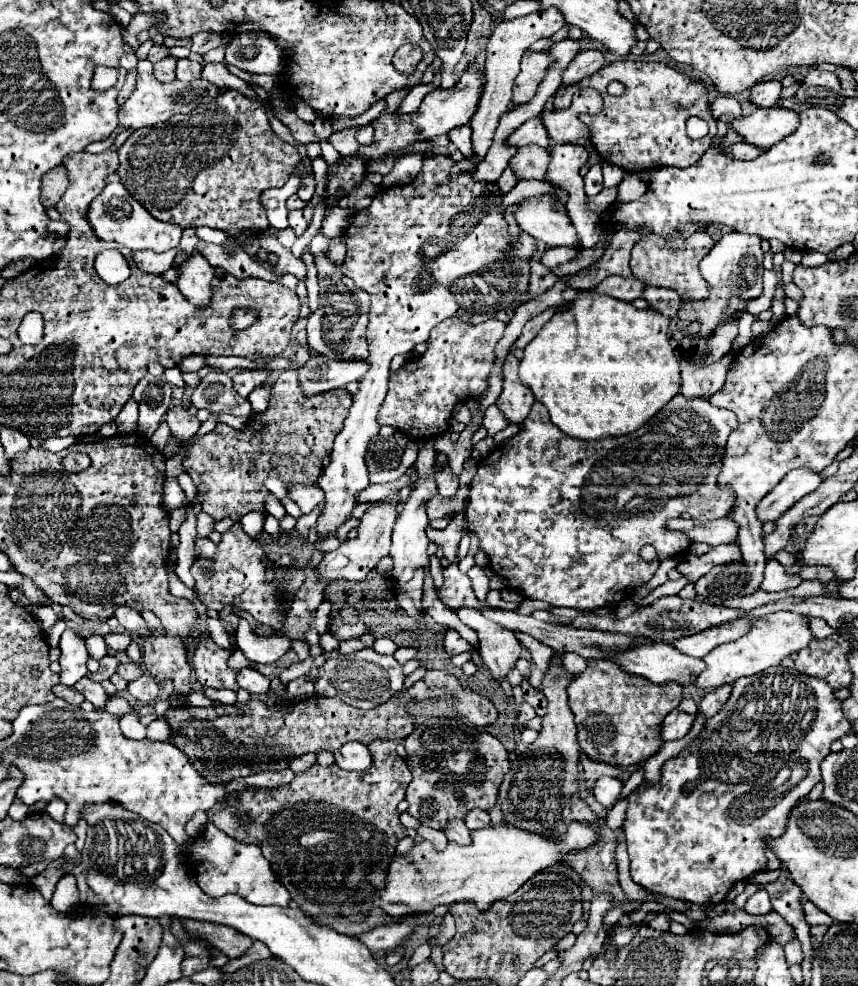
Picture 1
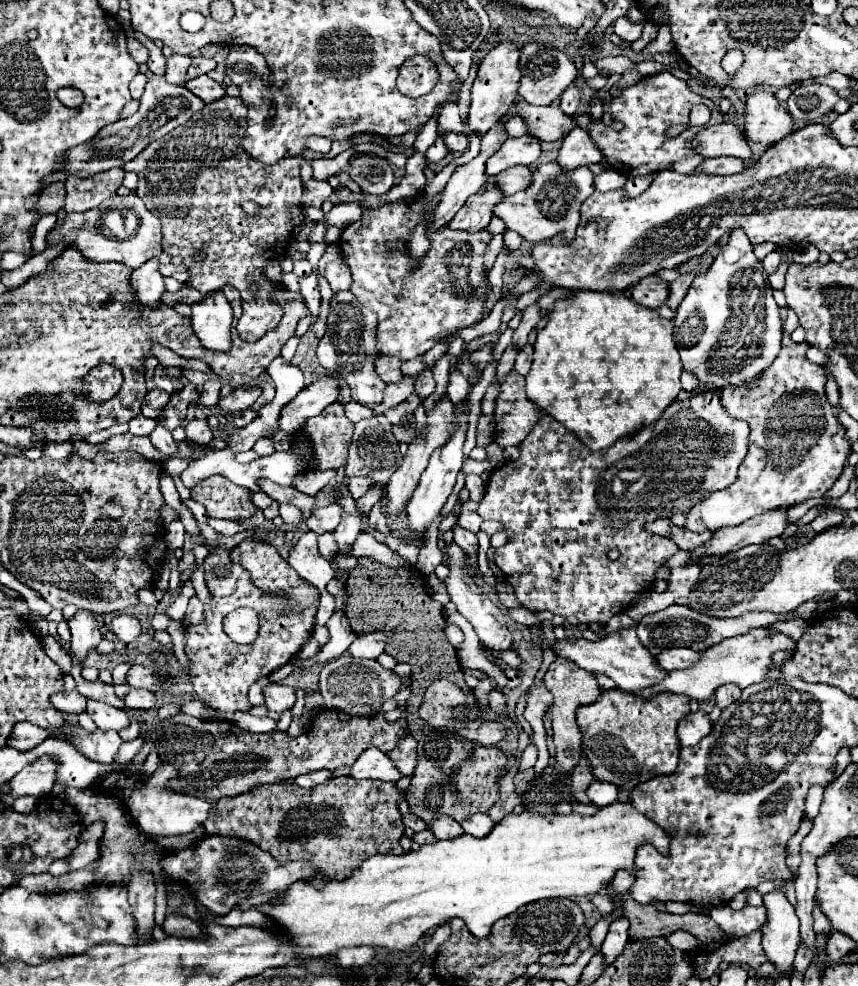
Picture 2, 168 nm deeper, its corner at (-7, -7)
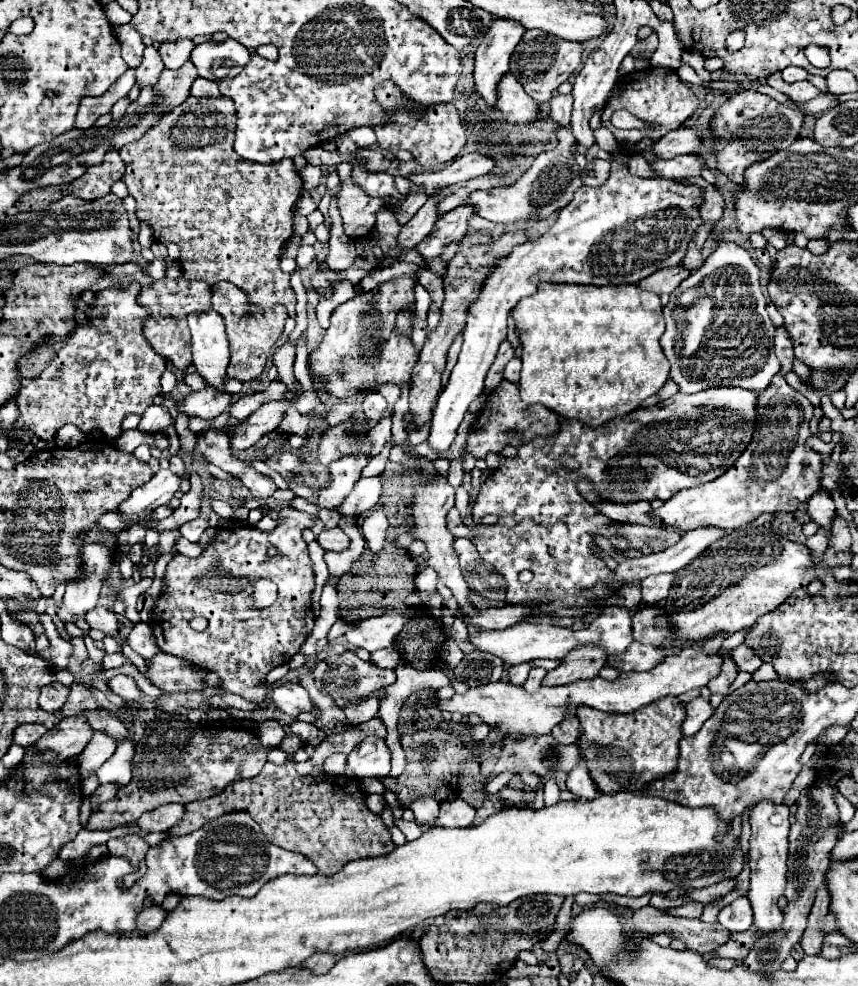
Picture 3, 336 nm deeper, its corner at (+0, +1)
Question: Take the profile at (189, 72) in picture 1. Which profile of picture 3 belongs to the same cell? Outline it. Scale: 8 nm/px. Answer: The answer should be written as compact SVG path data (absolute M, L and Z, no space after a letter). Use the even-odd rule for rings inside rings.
M197 77L197 79L193 81L191 95L193 95L193 97L219 97L221 93L219 93L219 85L217 85L215 81Z

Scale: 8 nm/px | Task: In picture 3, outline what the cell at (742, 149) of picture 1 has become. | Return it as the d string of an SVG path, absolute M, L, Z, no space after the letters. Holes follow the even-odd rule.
M677 155L673 159L659 159L649 165L651 171L659 177L685 179L685 177L699 177L707 163L701 155Z

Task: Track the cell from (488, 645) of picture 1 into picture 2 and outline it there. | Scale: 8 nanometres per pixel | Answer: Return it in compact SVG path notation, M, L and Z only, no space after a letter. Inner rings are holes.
M452 541L452 543L446 543L448 551L446 551L446 565L450 569L448 577L446 577L446 589L448 589L448 595L450 599L456 603L458 607L458 613L462 613L474 627L474 631L478 633L482 645L486 647L492 647L492 649L510 649L512 645L512 635L508 631L508 625L506 625L506 617L502 613L502 609L498 605L494 605L490 601L488 595L482 593L482 589L474 583L474 577L468 573L466 569L466 559L464 559L464 551Z

